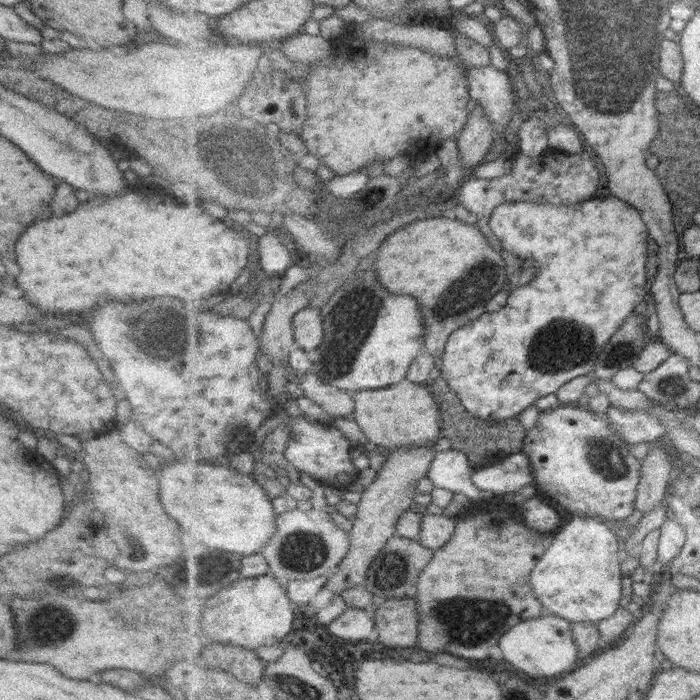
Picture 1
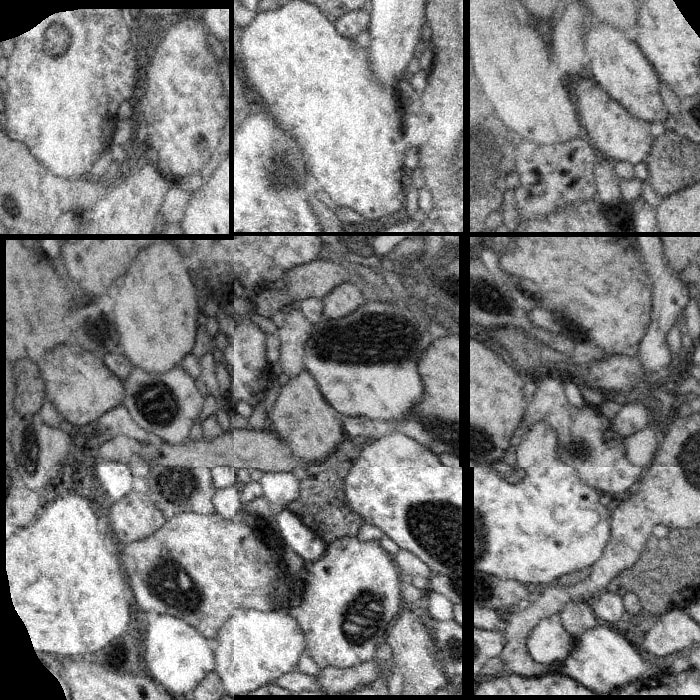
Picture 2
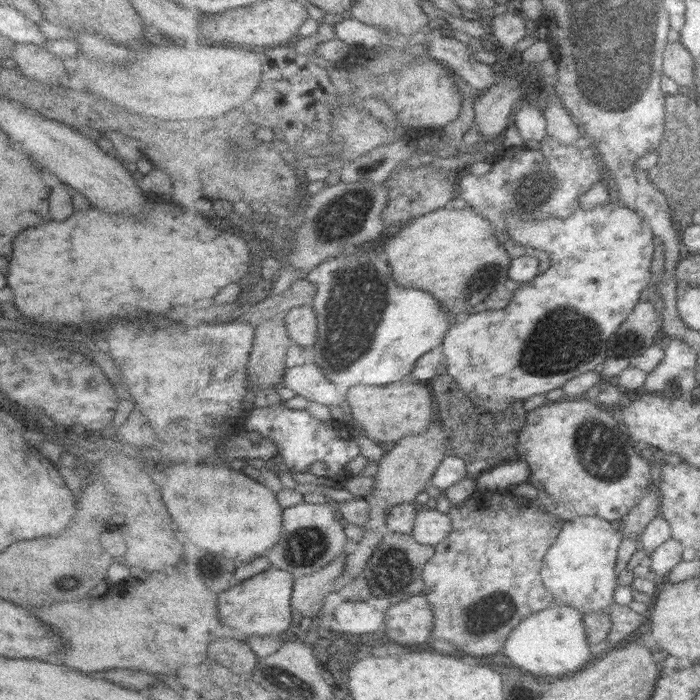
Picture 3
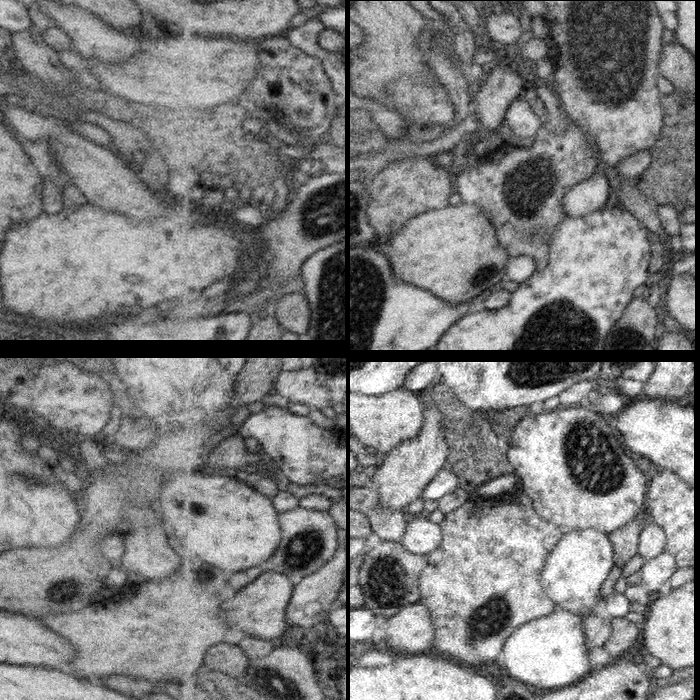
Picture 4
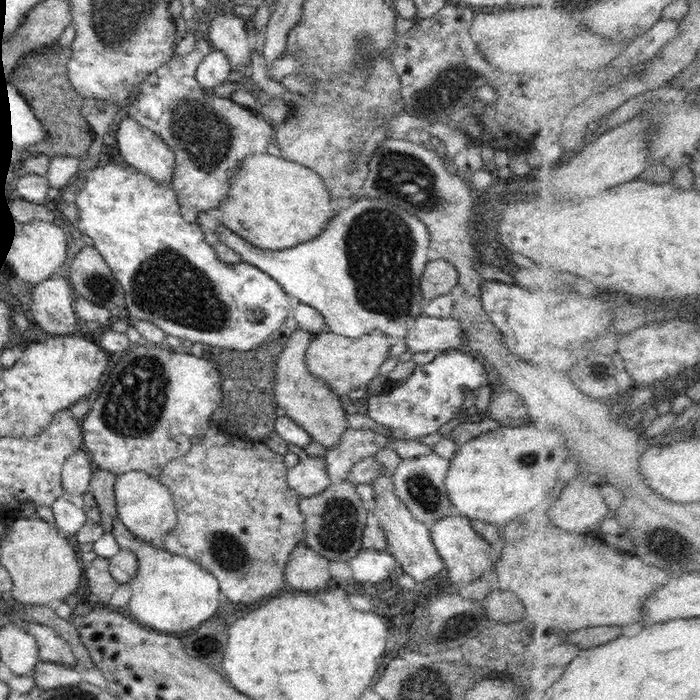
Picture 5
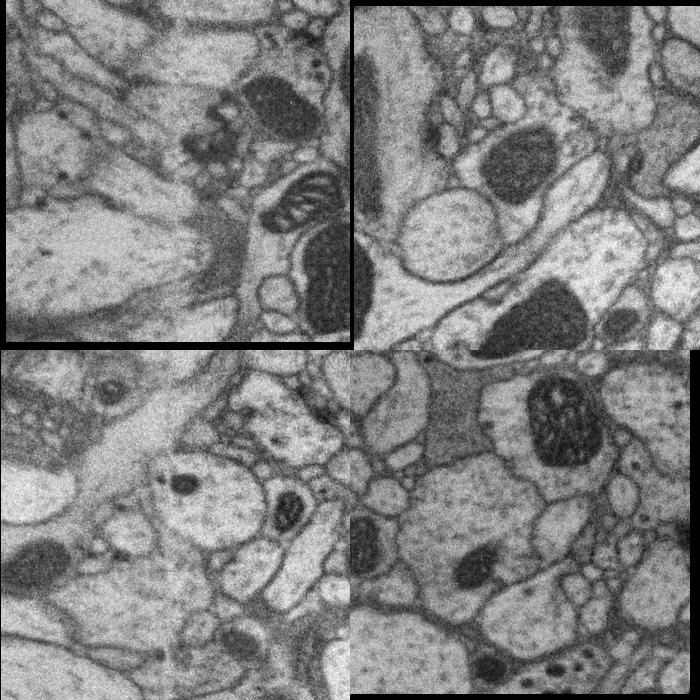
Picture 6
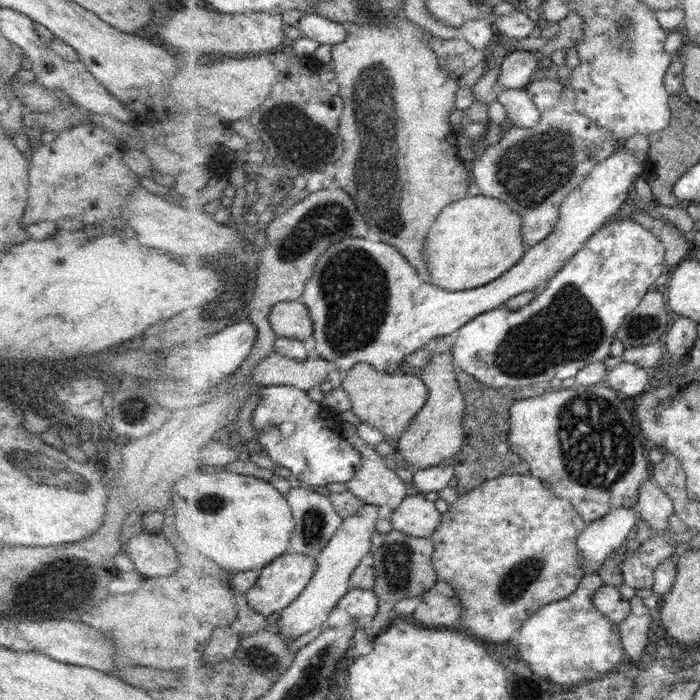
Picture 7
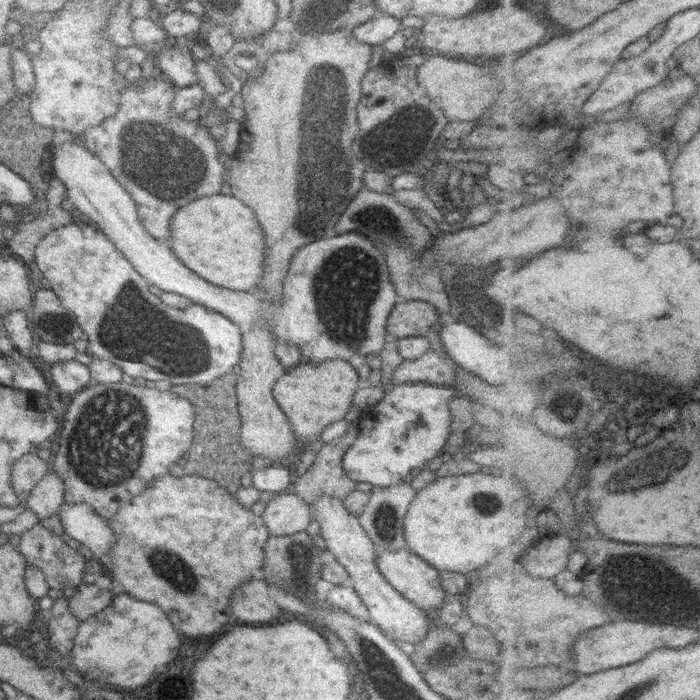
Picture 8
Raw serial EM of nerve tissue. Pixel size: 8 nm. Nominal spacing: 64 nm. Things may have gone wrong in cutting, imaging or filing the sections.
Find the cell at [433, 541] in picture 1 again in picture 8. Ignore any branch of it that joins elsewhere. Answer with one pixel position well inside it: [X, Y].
[285, 514]

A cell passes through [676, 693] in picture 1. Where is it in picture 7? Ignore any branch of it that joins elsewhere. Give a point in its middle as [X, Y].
[682, 698]

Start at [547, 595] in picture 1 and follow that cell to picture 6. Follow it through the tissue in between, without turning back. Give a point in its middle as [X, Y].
[557, 530]

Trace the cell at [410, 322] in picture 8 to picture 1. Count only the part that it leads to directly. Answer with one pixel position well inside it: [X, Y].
[309, 326]

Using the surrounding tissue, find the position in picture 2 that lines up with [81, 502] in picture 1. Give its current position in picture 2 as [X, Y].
[90, 185]

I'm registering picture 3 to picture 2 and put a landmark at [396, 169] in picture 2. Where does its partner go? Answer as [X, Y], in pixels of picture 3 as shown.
[212, 226]

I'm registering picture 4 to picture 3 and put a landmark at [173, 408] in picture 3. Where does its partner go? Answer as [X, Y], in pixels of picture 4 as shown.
[169, 415]

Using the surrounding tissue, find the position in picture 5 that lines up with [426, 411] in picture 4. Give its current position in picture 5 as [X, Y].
[302, 355]

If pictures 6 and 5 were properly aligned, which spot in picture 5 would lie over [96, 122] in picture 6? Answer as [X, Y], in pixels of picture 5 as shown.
[627, 109]

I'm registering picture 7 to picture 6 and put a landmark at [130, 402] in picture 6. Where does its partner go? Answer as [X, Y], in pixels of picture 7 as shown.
[152, 422]

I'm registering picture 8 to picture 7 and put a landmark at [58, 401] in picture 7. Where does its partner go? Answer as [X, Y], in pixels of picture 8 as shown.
[641, 401]

